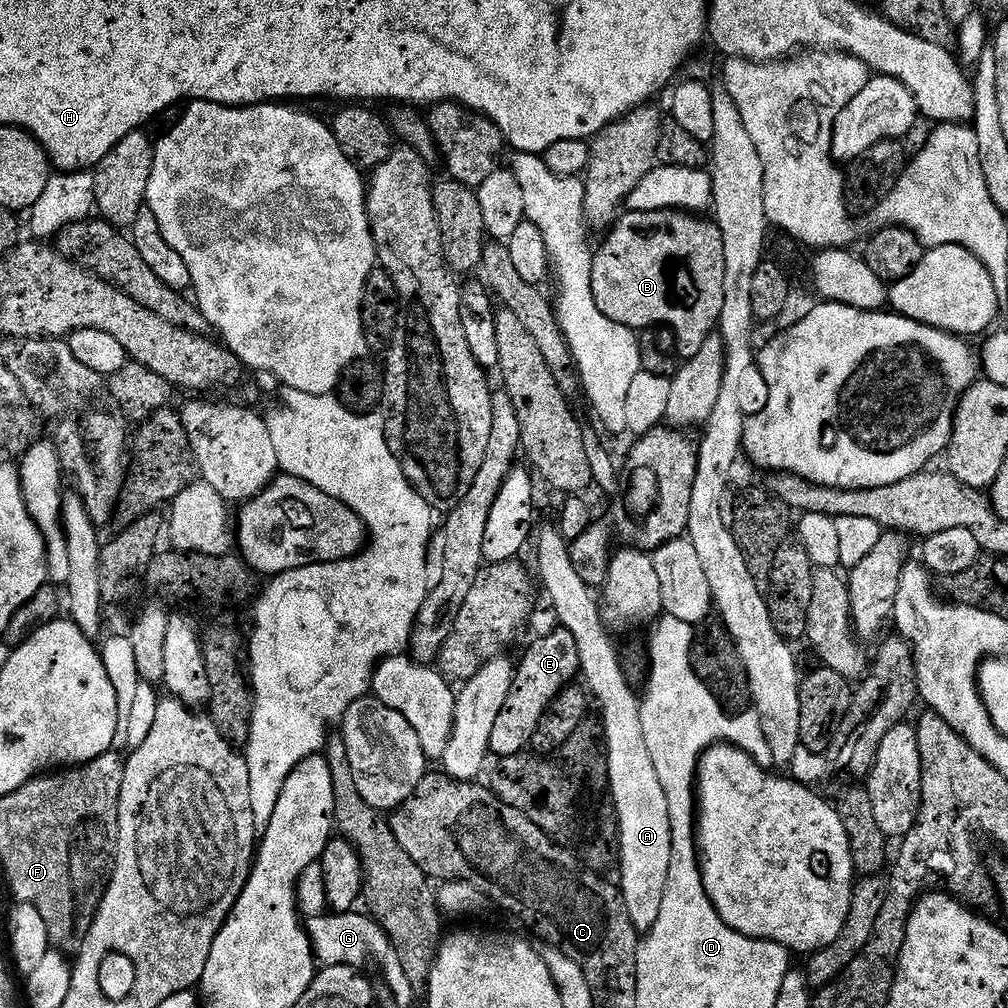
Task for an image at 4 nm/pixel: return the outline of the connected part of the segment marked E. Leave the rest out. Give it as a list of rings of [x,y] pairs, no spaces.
[[[559,626],[553,628],[553,632],[548,632],[541,640],[534,641],[525,650],[520,664],[518,660],[518,663],[515,665],[510,694],[506,694],[506,706],[502,706],[502,710],[498,710],[498,719],[494,721],[494,731],[490,734],[488,751],[493,757],[513,756],[525,751],[531,745],[534,730],[538,730],[538,722],[545,710],[550,706],[550,702],[554,702],[557,694],[575,681],[572,679],[577,679],[580,663],[578,662],[578,646],[574,643],[574,636],[567,632],[565,628]]]

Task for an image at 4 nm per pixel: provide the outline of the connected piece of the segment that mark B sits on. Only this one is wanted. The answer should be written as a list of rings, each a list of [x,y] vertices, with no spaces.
[[[675,208],[653,212],[625,211],[607,229],[604,245],[592,257],[592,289],[594,302],[606,318],[633,330],[648,330],[652,324],[665,324],[676,335],[676,348],[681,361],[694,358],[698,350],[717,331],[722,314],[726,258],[722,250],[722,234],[711,219]]]

